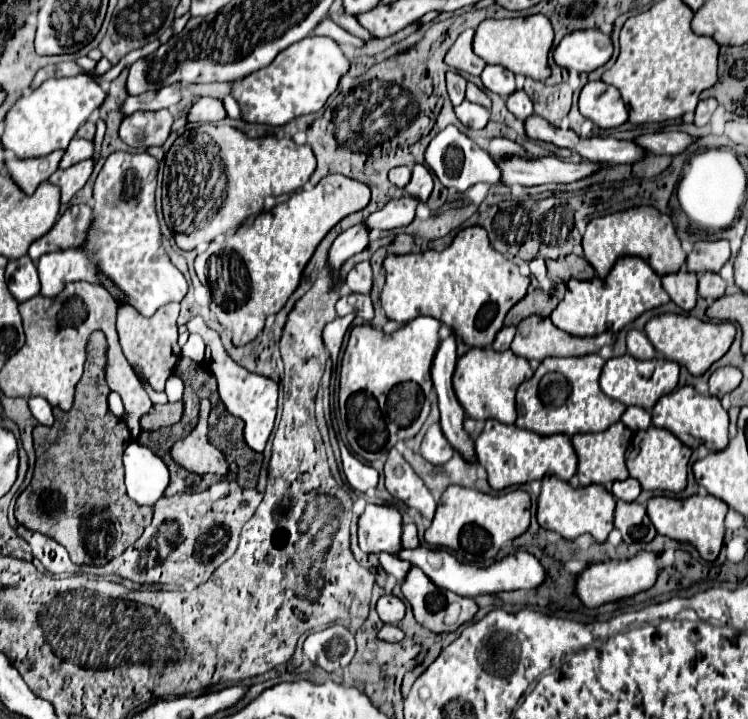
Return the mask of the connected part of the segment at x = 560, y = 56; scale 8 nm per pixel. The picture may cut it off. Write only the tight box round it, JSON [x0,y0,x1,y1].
[553,30,613,72]

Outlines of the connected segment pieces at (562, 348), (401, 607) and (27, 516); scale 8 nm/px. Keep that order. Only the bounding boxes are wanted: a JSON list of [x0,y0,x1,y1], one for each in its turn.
[[511,316,615,360],[377,594,407,624],[15,332,153,566]]

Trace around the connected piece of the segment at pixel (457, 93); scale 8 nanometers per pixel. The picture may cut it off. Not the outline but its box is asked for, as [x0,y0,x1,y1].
[447,72,467,106]

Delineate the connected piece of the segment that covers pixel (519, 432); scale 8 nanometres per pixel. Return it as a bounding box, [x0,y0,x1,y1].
[475,418,577,490]

